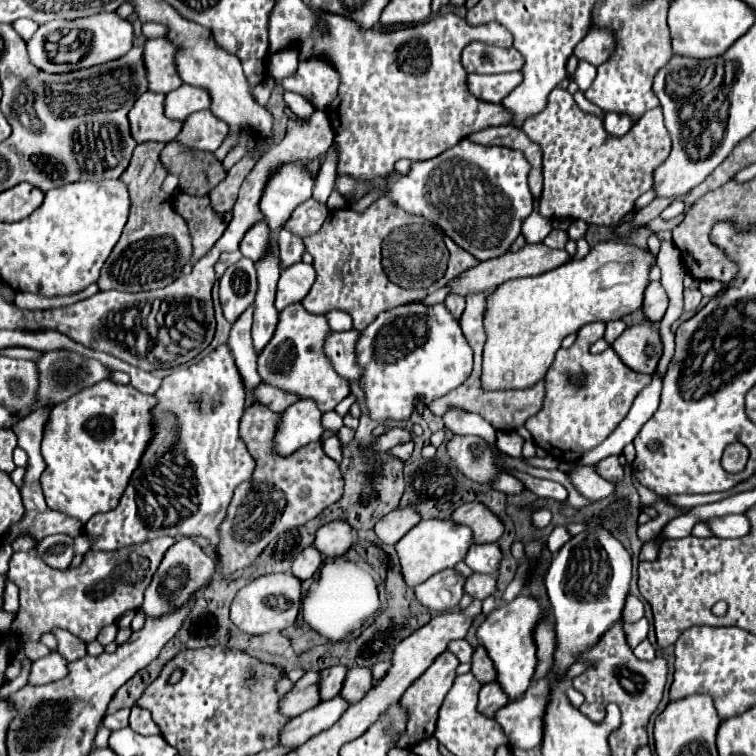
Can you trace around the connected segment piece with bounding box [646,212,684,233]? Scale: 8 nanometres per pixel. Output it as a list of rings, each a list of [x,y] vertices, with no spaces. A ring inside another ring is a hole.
[[[682,212],[680,216],[676,216],[676,218],[672,218],[672,220],[668,220],[668,222],[660,217],[656,217],[646,224],[646,226],[648,226],[654,233],[661,230],[672,230],[672,228],[676,228],[676,224],[680,224],[682,218],[684,218],[684,212]]]

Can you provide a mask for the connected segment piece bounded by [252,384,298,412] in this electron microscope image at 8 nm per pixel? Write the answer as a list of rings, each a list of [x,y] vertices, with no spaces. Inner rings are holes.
[[[258,384],[252,390],[252,396],[256,398],[256,402],[272,408],[272,412],[282,412],[284,408],[288,408],[292,402],[298,400],[298,396],[292,396],[288,392],[282,392],[280,388],[274,388],[268,384]]]

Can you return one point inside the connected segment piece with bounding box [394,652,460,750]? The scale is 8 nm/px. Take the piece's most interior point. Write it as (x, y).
(423, 699)

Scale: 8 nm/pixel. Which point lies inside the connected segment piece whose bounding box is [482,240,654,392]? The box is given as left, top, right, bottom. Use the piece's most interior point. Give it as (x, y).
(525, 319)

